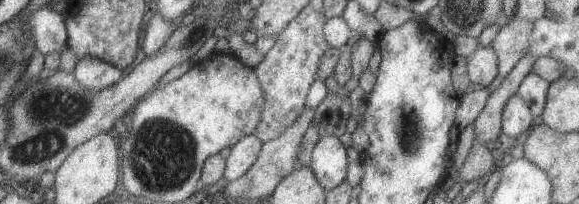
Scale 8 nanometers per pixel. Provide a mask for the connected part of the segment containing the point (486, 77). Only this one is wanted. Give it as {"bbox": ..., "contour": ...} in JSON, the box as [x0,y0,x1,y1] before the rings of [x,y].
{"bbox":[466,46,498,88],"contour":[[[491,46],[475,49],[467,60],[466,72],[473,88],[489,87],[498,82],[498,57]]]}

